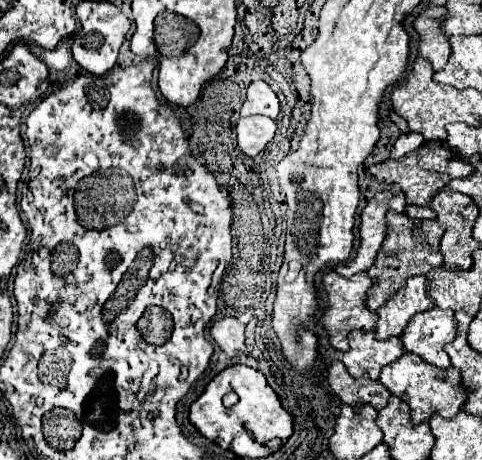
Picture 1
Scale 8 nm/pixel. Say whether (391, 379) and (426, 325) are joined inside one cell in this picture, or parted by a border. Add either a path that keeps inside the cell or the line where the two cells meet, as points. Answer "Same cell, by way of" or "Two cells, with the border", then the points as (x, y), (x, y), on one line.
Two cells, with the border (405, 352), (415, 353), (418, 357), (424, 359), (426, 363), (431, 363), (436, 367), (440, 367), (440, 369), (447, 369), (451, 366)

